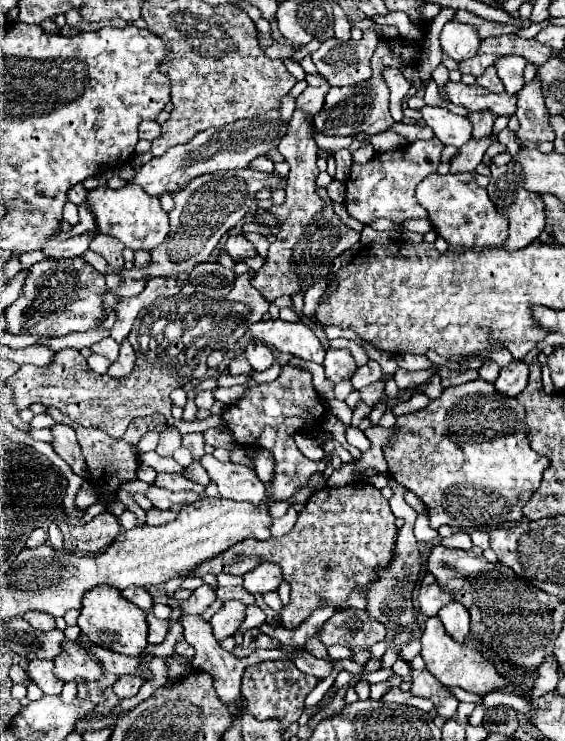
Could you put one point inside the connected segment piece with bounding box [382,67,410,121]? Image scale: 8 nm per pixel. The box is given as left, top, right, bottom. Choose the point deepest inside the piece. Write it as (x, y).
(398, 86)

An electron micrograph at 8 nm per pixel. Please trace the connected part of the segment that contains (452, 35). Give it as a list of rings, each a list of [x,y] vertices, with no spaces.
[[[448,21],[440,33],[442,53],[454,61],[464,61],[476,55],[480,47],[480,37],[472,25],[462,25],[456,21]]]

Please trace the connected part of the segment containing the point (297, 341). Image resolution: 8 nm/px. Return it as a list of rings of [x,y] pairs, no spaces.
[[[262,319],[250,325],[250,335],[254,341],[262,341],[278,351],[302,357],[306,361],[322,363],[324,347],[314,331],[300,323],[286,323],[282,319]]]

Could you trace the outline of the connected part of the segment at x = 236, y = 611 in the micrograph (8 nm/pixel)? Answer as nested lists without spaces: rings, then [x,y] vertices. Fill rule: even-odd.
[[[226,601],[222,609],[210,619],[210,625],[214,629],[214,637],[224,639],[238,631],[238,625],[246,619],[246,605],[242,601]]]

